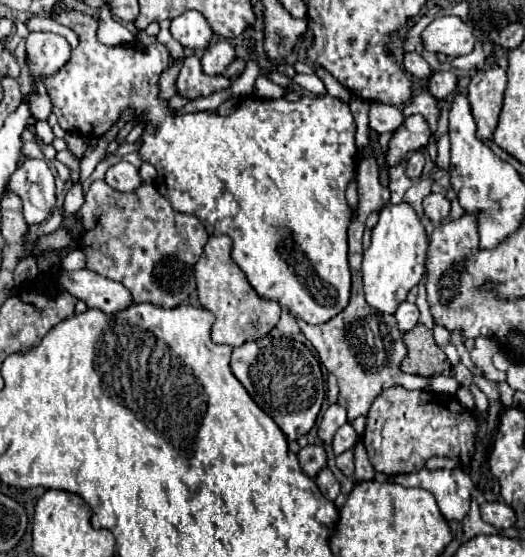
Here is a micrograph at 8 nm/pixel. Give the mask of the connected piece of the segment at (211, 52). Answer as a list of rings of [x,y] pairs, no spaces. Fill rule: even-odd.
[[[219,40],[205,48],[201,56],[201,66],[205,74],[217,76],[223,74],[233,60],[235,60],[235,48],[227,40]]]

